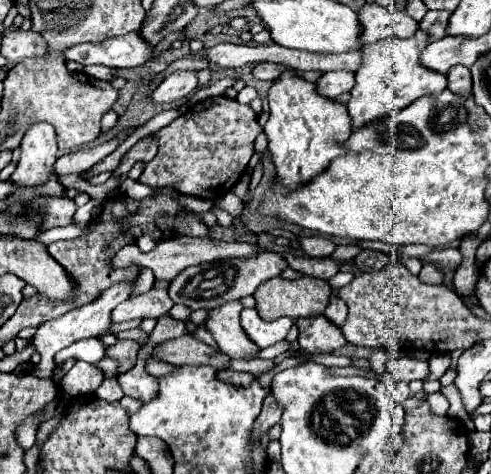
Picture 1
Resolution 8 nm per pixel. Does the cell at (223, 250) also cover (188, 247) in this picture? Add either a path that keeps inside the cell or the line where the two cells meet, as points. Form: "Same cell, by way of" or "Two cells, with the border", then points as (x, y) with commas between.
Same cell, by way of (206, 253)

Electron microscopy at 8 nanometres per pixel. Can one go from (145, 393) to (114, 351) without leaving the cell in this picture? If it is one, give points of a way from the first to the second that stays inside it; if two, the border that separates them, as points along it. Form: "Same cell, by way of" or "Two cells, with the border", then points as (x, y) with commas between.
Two cells, with the border (119, 374), (128, 373), (130, 370), (132, 370), (132, 368), (134, 368), (134, 366), (136, 365), (138, 351), (141, 347)

